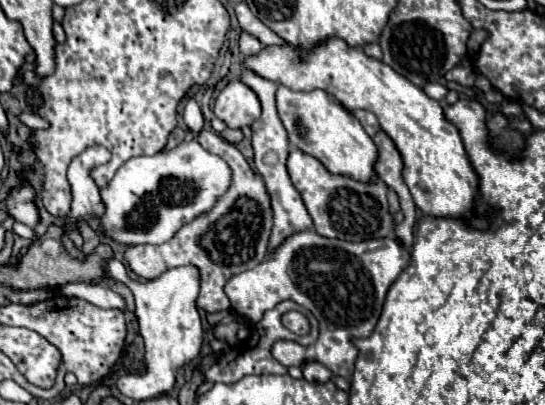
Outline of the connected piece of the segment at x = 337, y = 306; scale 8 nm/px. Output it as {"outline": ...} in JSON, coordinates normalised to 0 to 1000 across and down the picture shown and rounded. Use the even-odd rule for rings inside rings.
{"outline":[[[554,568],[495,617],[470,662],[426,681],[415,696],[411,721],[422,736],[426,765],[466,800],[481,790],[488,765],[499,765],[521,741],[536,741],[569,765],[587,800],[583,840],[569,854],[506,840],[499,879],[521,904],[554,904],[565,889],[580,889],[609,914],[609,923],[642,938],[657,879],[650,840],[679,830],[701,770],[701,746],[716,701],[749,647],[752,622],[738,612],[727,588],[694,588],[653,602],[594,588],[576,568]]]}

